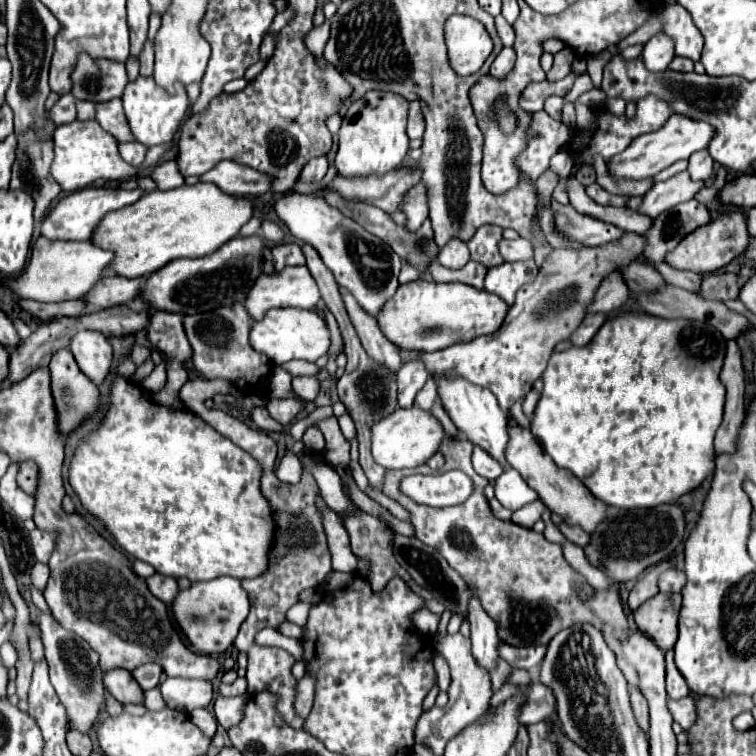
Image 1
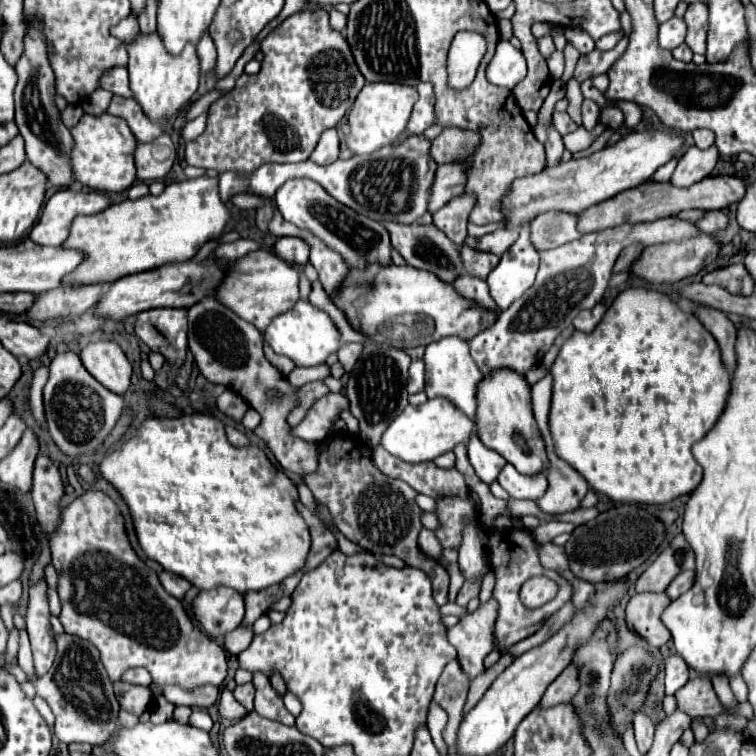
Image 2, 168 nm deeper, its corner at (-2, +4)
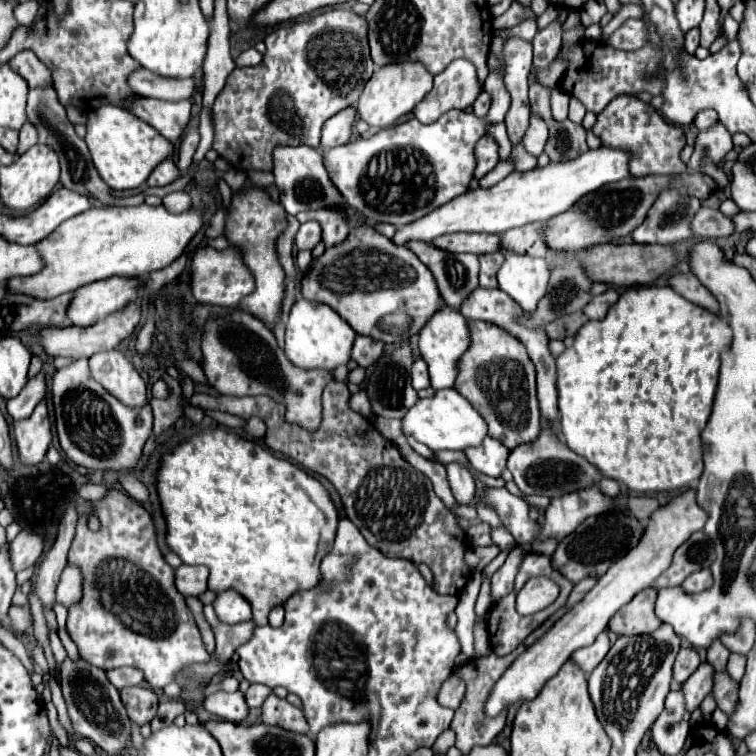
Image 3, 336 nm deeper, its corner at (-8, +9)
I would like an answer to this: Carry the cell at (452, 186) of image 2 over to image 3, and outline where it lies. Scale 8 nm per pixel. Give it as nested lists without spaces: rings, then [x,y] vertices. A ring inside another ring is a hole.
[[[483,135],[477,141],[475,151],[477,151],[475,177],[481,179],[481,177],[485,177],[485,173],[489,173],[497,165],[497,161],[499,161],[499,145],[491,135]]]

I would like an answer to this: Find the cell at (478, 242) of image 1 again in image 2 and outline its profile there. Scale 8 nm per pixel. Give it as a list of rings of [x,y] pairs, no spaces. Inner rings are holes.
[[[465,246],[461,250],[461,258],[465,260],[465,270],[473,276],[479,276],[479,278],[487,278],[487,274],[499,264],[499,256],[495,254],[485,254],[481,250],[475,250],[471,246]]]

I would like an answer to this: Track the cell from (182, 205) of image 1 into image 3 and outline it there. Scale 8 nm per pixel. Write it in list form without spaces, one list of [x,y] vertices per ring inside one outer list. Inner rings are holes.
[[[163,205],[151,207],[93,207],[69,221],[63,221],[45,241],[35,247],[45,261],[45,269],[33,277],[13,277],[7,281],[9,293],[29,293],[31,297],[53,299],[71,293],[85,283],[117,277],[147,277],[151,271],[171,265],[203,227],[201,211],[189,209],[173,215]]]

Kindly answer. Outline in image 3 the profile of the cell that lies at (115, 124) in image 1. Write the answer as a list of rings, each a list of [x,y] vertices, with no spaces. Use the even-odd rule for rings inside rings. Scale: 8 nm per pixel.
[[[139,97],[131,107],[131,111],[139,119],[155,127],[169,141],[179,141],[191,117],[191,101],[173,103],[173,101]]]

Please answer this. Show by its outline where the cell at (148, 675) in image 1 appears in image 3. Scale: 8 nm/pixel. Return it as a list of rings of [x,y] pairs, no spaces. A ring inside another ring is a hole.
[[[133,667],[109,669],[109,671],[105,671],[105,673],[107,673],[107,677],[109,677],[111,685],[113,685],[113,687],[117,687],[119,691],[121,691],[123,687],[131,687],[131,685],[143,685],[143,677],[141,677],[139,669],[135,671]]]

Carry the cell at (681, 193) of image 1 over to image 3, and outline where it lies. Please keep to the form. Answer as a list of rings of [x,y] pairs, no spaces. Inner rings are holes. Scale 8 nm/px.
[[[717,121],[717,125],[711,125],[709,129],[701,131],[697,141],[695,141],[695,153],[691,157],[691,161],[687,163],[687,169],[689,173],[695,173],[699,171],[699,165],[701,165],[701,151],[707,149],[707,153],[711,155],[711,159],[715,163],[719,163],[731,149],[733,149],[733,143],[731,143],[731,133],[721,125],[721,121]]]

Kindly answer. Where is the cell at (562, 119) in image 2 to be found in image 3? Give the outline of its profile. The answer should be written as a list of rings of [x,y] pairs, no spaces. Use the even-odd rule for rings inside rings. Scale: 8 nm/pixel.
[[[569,119],[561,123],[553,123],[549,127],[549,139],[545,143],[545,153],[549,155],[551,163],[567,161],[573,157],[579,157],[589,147],[585,143],[585,129],[583,125],[577,125]]]

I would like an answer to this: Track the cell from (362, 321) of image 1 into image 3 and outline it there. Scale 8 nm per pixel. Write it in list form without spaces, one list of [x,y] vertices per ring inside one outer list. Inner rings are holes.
[[[317,209],[317,211],[303,211],[297,215],[299,223],[305,221],[319,221],[323,227],[323,241],[327,247],[341,243],[347,233],[349,233],[349,223],[345,221],[345,217],[341,217],[341,213],[337,213],[337,209]]]

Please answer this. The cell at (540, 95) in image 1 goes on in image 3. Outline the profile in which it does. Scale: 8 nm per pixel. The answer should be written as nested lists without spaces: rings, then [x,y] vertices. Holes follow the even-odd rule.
[[[629,19],[629,21],[625,21],[625,25],[621,25],[621,29],[617,29],[609,37],[607,43],[611,47],[625,49],[625,51],[641,49],[645,45],[645,21],[643,19]]]

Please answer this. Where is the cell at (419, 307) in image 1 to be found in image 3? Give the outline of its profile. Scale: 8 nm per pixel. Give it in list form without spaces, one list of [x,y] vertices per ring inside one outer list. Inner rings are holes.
[[[351,229],[349,237],[341,241],[341,245],[333,245],[333,249],[325,249],[325,253],[311,261],[309,269],[301,277],[301,295],[313,303],[325,303],[333,311],[337,311],[359,335],[369,335],[375,341],[383,343],[403,343],[411,335],[419,333],[419,329],[429,321],[429,317],[443,307],[437,283],[429,269],[421,265],[421,261],[411,253],[405,245],[395,245],[385,235],[375,229]]]

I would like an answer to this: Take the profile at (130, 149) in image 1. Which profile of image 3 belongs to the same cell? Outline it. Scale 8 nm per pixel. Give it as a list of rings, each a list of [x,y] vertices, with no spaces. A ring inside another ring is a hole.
[[[167,159],[167,161],[163,161],[161,165],[157,165],[157,169],[155,169],[155,171],[151,173],[151,177],[147,179],[147,185],[149,185],[149,187],[165,187],[165,185],[177,181],[179,177],[181,177],[181,173],[179,173],[179,169],[175,167],[173,159]]]

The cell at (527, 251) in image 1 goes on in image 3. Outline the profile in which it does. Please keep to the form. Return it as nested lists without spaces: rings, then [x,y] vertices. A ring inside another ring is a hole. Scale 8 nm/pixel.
[[[451,233],[441,235],[431,241],[433,247],[445,249],[449,253],[493,253],[499,251],[499,235],[487,235],[487,233]]]

